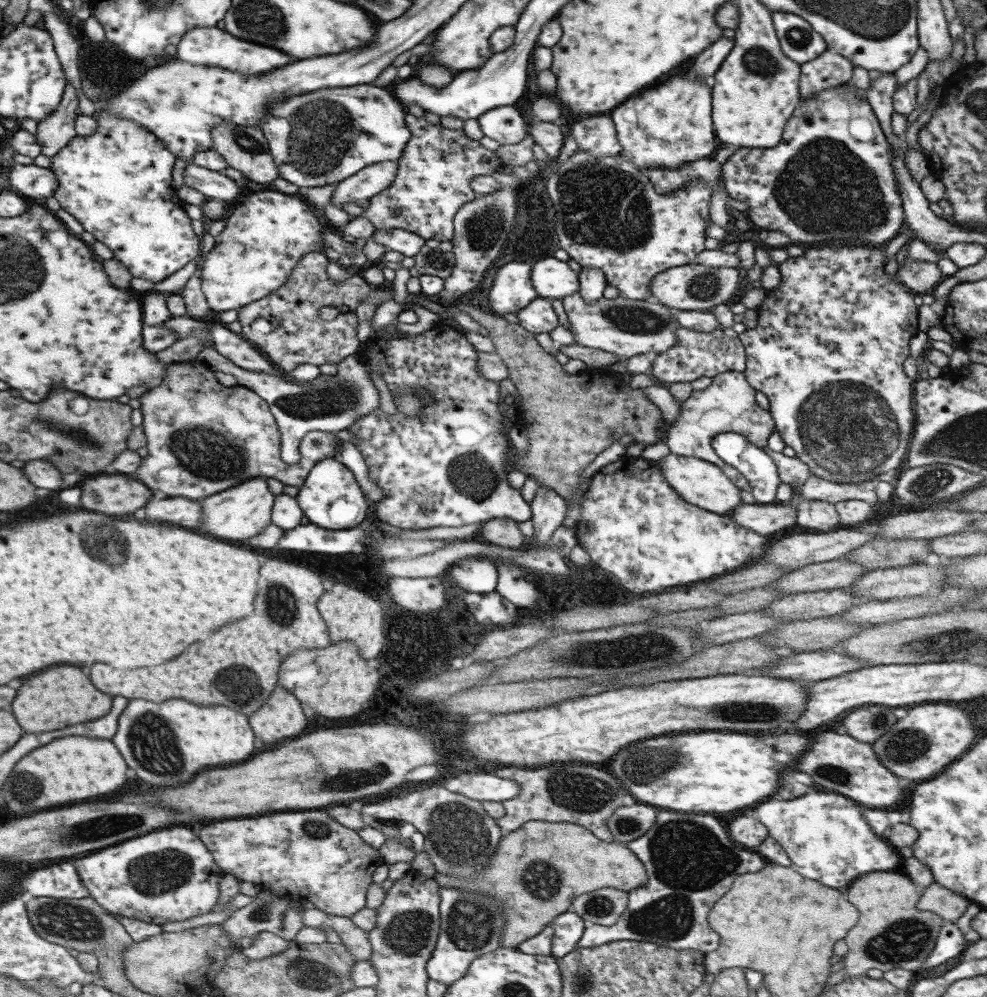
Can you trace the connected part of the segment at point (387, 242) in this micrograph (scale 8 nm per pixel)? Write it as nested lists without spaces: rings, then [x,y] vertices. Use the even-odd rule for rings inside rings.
[[[389,228],[385,230],[375,229],[370,237],[372,240],[385,247],[385,250],[394,250],[403,257],[413,257],[424,245],[424,240],[407,230]]]

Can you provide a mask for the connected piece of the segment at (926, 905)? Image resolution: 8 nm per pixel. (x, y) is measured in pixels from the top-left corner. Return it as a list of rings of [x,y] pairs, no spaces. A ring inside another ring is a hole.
[[[937,884],[927,886],[917,902],[917,910],[929,910],[947,922],[955,922],[965,912],[967,906],[969,902],[963,896],[951,890],[945,890]]]

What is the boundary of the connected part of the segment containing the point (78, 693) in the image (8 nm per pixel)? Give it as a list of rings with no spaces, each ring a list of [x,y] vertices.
[[[53,666],[23,680],[11,706],[17,724],[23,728],[23,732],[29,734],[29,732],[57,730],[75,722],[87,722],[99,718],[109,712],[111,696],[95,690],[89,678],[77,666]]]

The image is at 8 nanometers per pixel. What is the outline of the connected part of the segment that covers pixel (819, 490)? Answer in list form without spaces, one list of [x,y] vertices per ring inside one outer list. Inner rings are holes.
[[[810,475],[798,489],[797,498],[805,498],[828,502],[834,505],[844,500],[877,500],[873,493],[872,482],[859,482],[859,484],[835,484]]]

